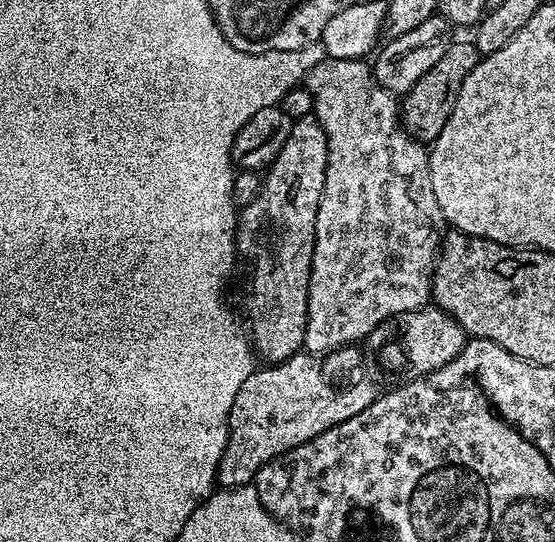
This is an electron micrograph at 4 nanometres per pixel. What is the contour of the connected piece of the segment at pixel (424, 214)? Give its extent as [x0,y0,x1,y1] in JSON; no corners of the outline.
[304,57,444,355]

